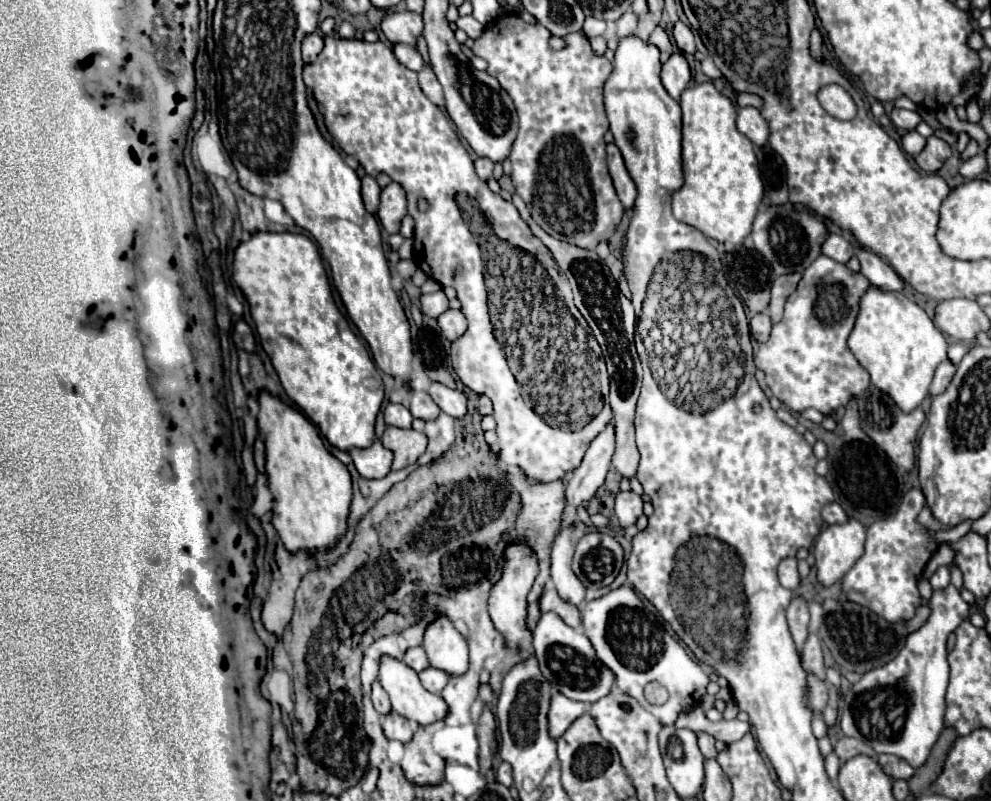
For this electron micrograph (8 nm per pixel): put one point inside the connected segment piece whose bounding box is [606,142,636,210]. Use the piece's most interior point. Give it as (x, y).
(623, 183)

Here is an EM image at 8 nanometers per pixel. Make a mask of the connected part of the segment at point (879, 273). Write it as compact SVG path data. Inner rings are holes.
M860 248L856 256L858 256L860 266L862 266L860 272L870 280L872 286L876 286L884 292L902 292L904 290L902 278L882 258L878 258L874 252Z

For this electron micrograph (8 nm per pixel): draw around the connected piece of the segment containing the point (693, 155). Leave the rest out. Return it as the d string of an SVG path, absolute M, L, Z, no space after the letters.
M704 82L686 88L680 106L684 186L672 200L674 218L718 242L740 244L752 230L764 184L752 142L736 128L736 104L718 92L712 82Z

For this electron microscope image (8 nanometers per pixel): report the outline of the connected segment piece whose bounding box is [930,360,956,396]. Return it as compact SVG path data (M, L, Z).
M948 360L942 362L942 364L936 368L936 374L934 374L934 380L932 380L930 394L932 394L932 396L942 394L942 392L948 388L948 384L950 384L954 372L956 372L956 366L954 366L952 362L948 362Z

